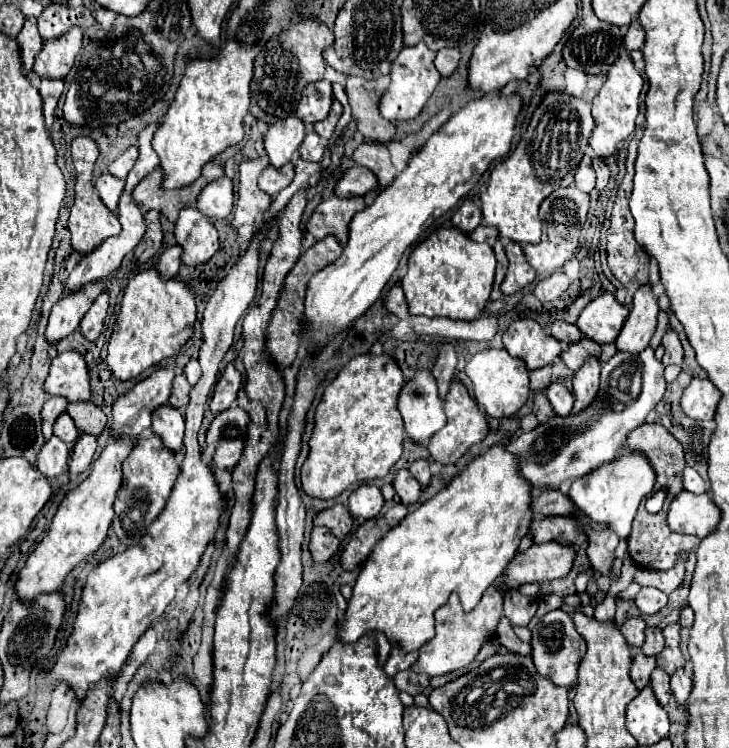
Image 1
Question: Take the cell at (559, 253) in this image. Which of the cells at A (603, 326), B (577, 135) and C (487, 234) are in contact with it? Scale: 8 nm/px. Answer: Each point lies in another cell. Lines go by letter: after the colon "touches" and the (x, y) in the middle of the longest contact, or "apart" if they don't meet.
A: apart
B: touches (538, 214)
C: apart

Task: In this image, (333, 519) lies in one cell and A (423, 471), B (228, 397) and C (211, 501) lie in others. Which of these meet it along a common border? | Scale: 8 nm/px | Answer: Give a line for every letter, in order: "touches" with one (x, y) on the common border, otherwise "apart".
A: apart
B: apart
C: apart

